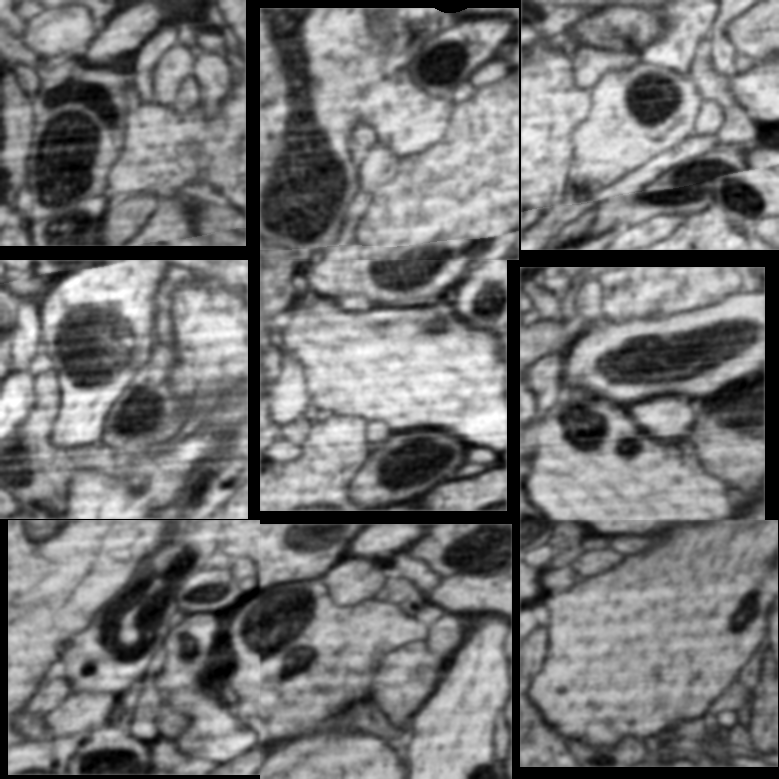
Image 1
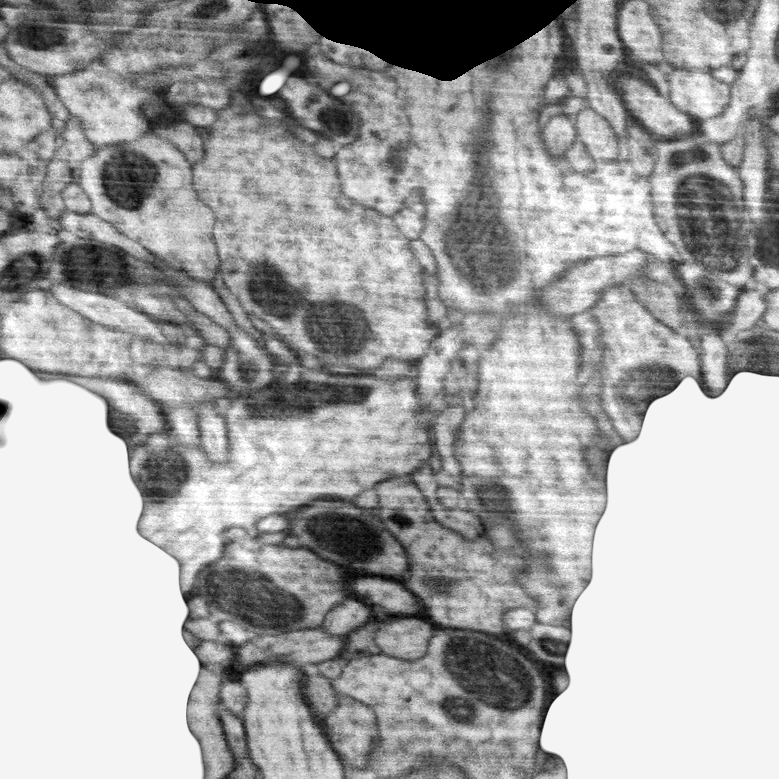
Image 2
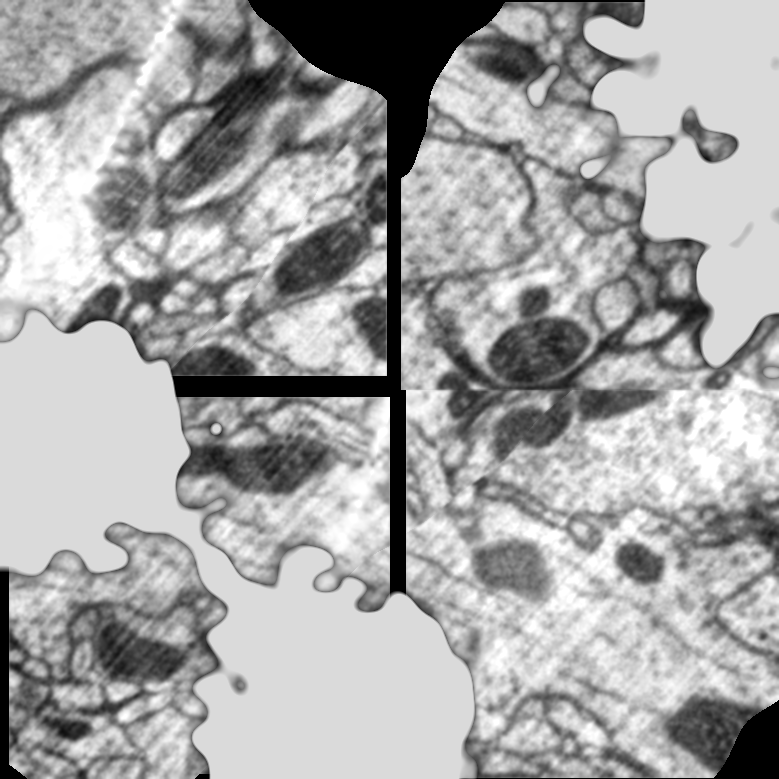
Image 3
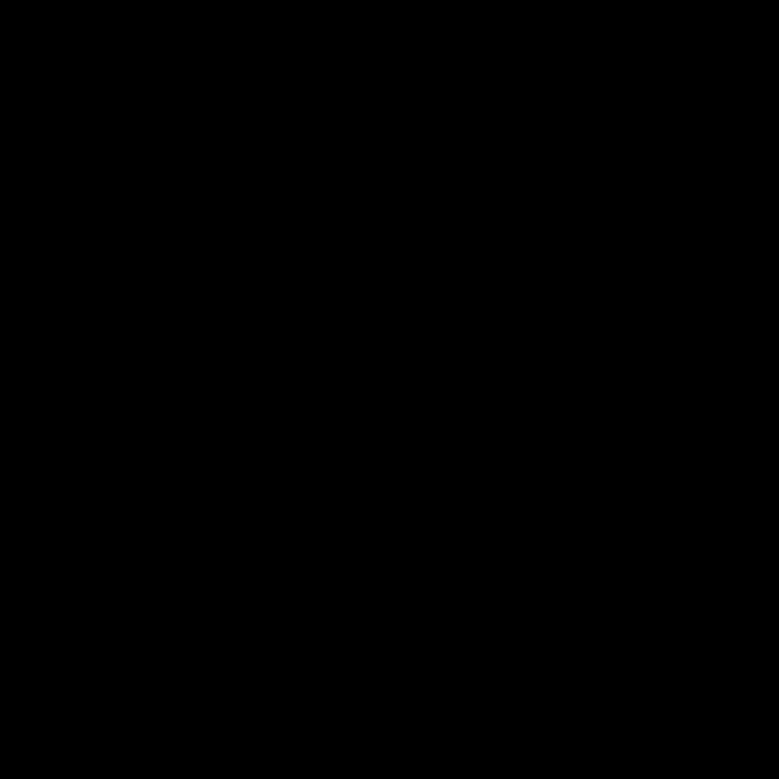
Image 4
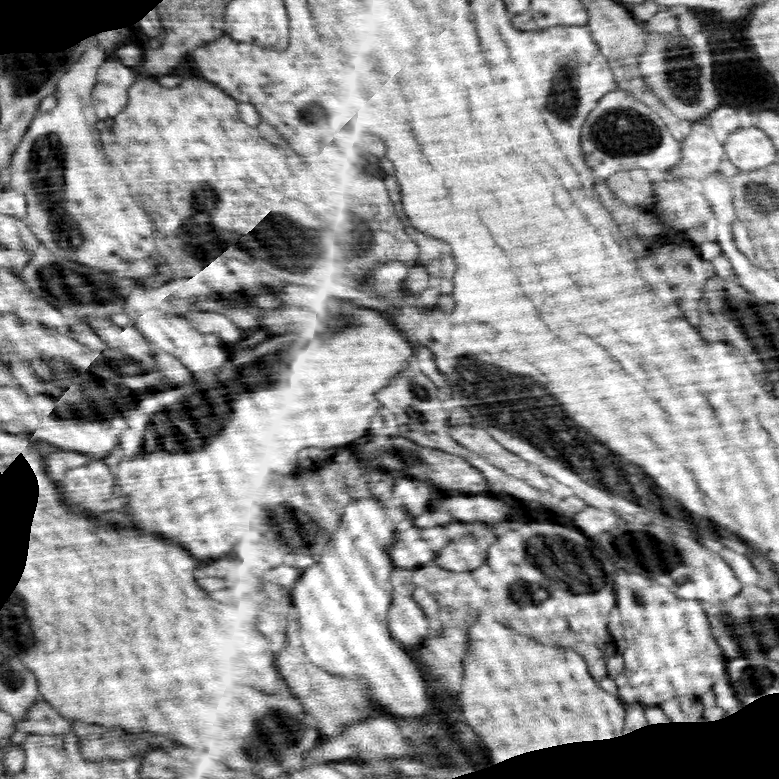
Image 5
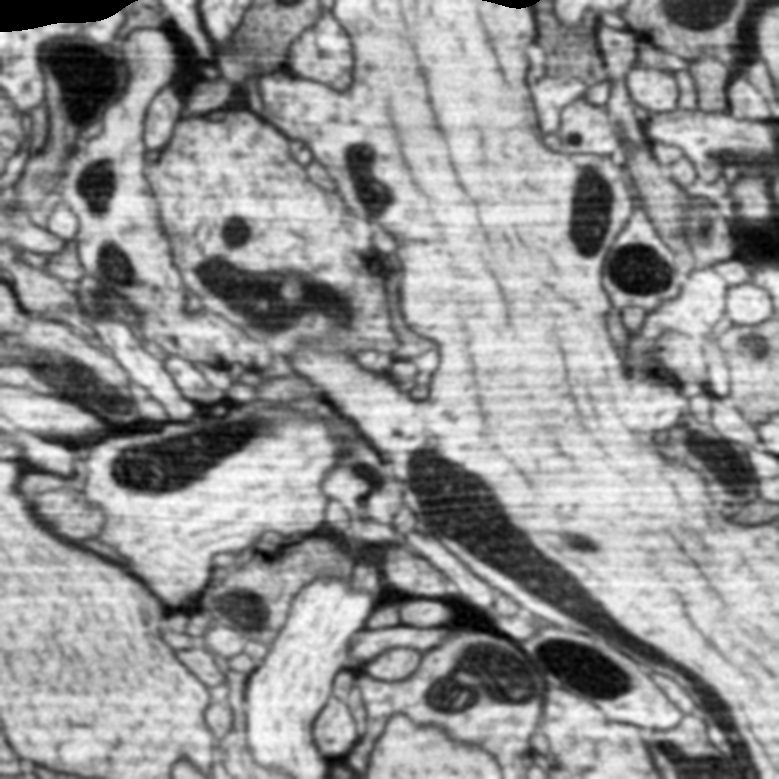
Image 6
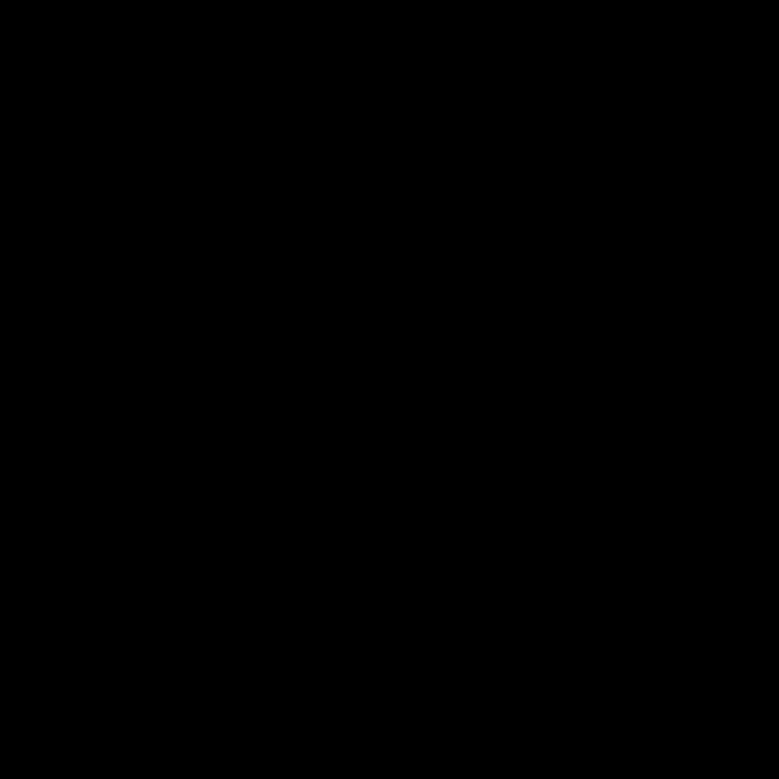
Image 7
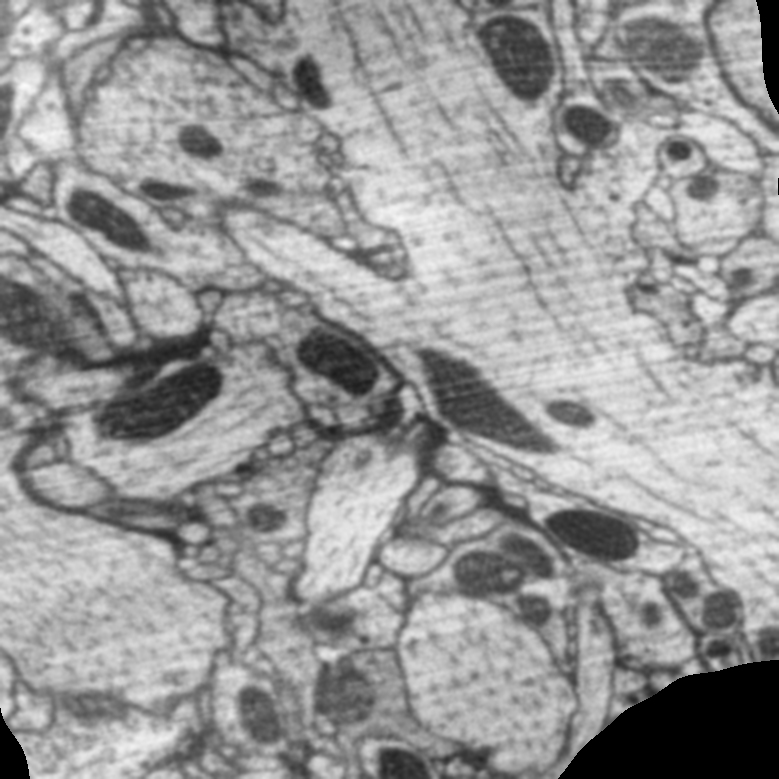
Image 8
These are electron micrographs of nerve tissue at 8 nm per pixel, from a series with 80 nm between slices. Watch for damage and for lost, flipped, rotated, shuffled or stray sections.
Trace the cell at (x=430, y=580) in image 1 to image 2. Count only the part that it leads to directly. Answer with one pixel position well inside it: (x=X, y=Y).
(x=351, y=614)

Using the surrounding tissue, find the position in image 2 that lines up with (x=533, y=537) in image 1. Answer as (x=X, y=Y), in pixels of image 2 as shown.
(x=228, y=613)

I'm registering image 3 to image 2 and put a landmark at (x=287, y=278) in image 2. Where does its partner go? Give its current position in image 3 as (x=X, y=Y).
(x=615, y=401)

